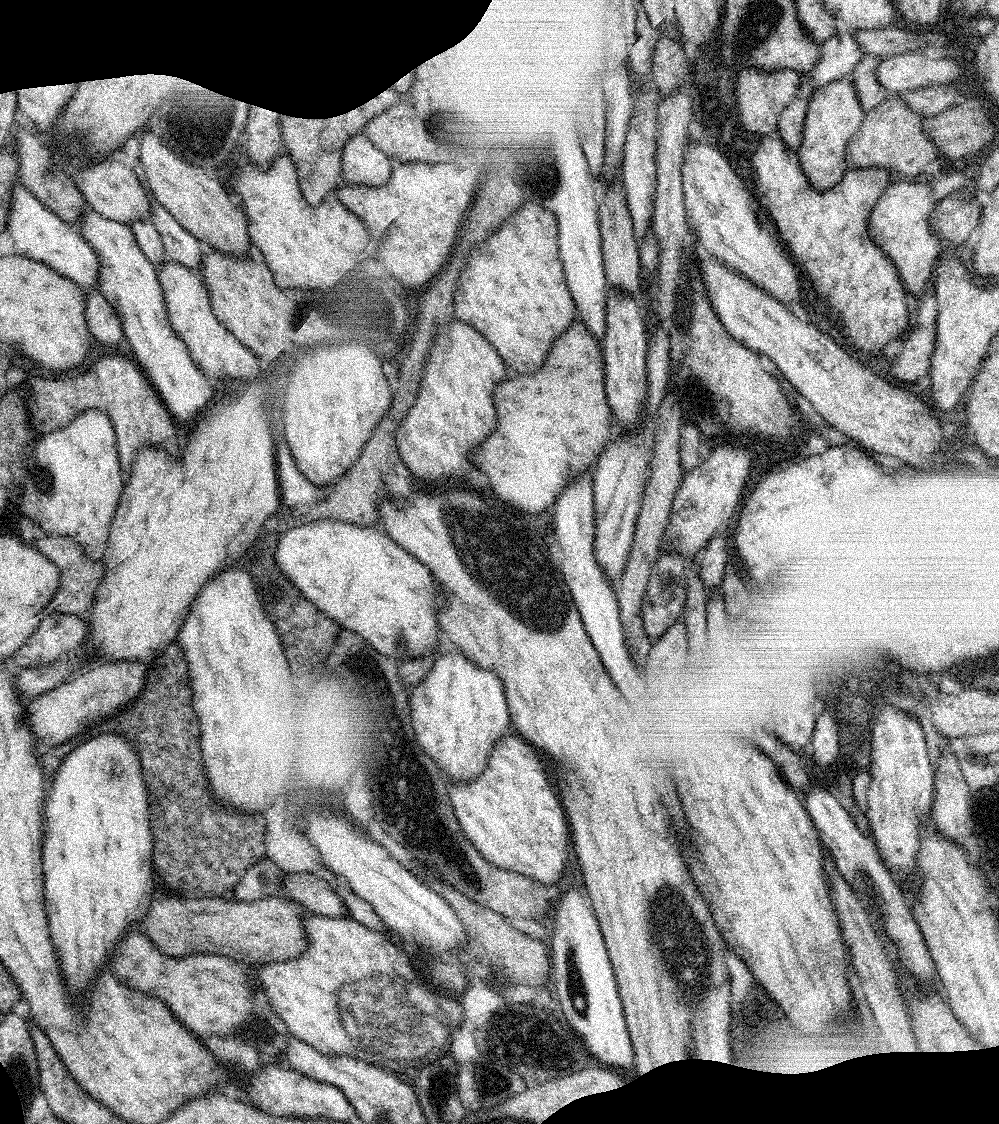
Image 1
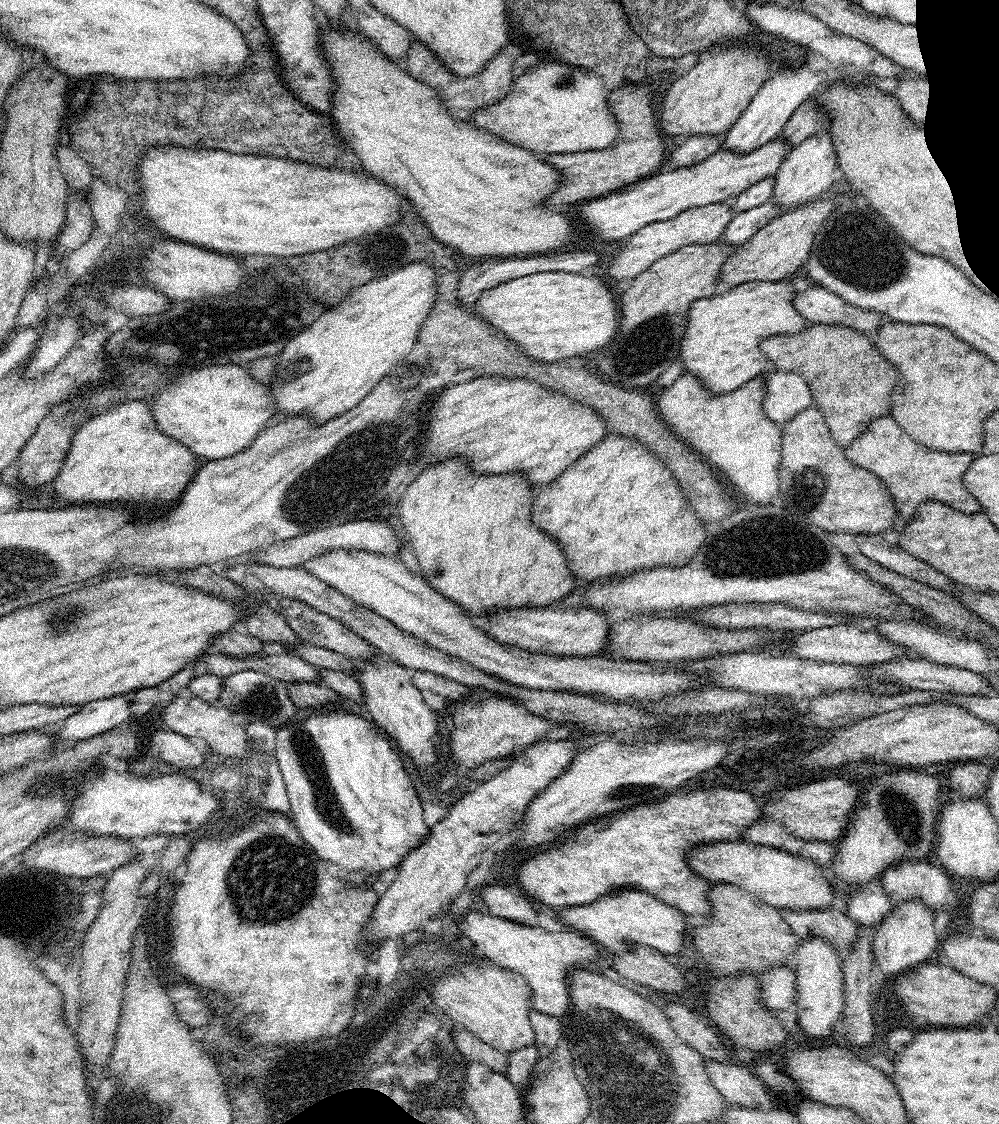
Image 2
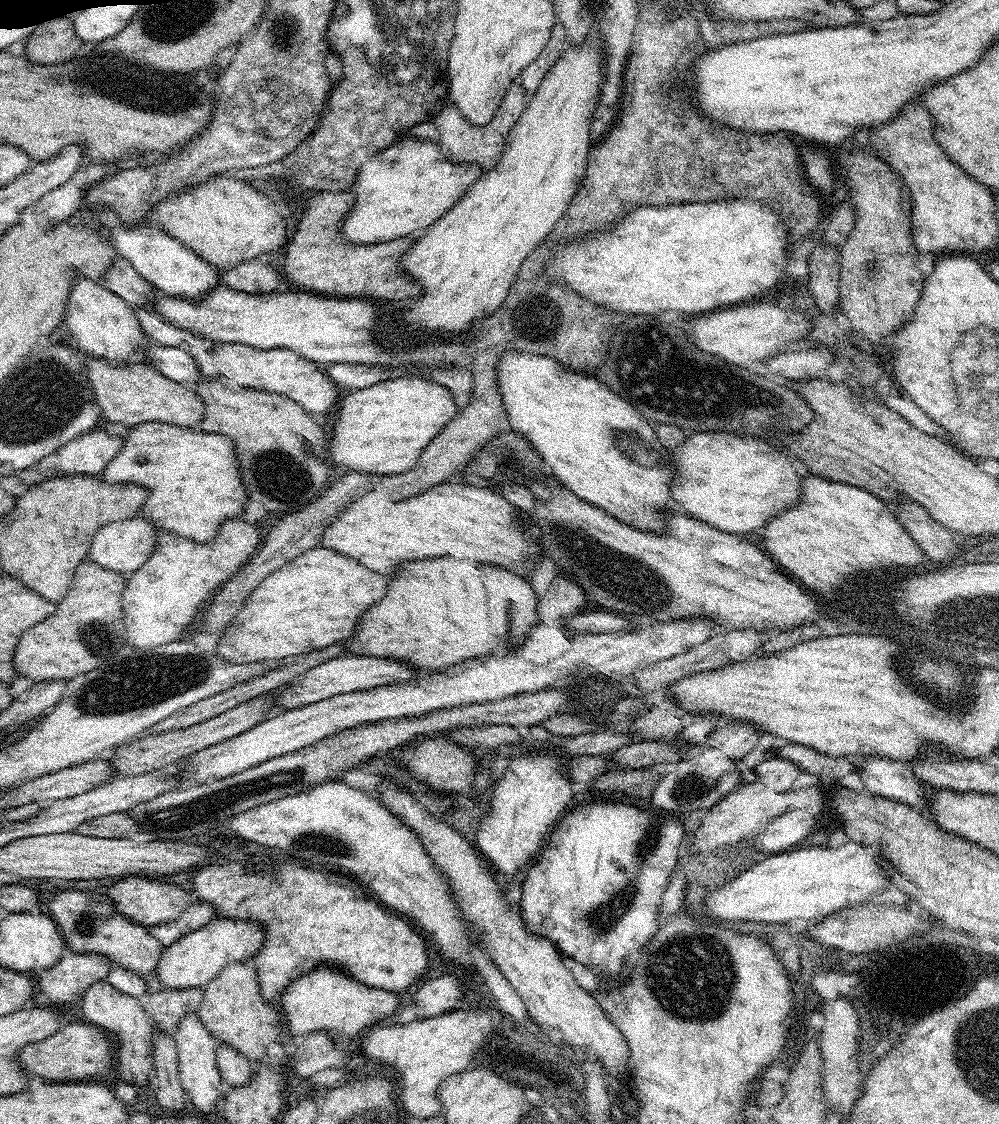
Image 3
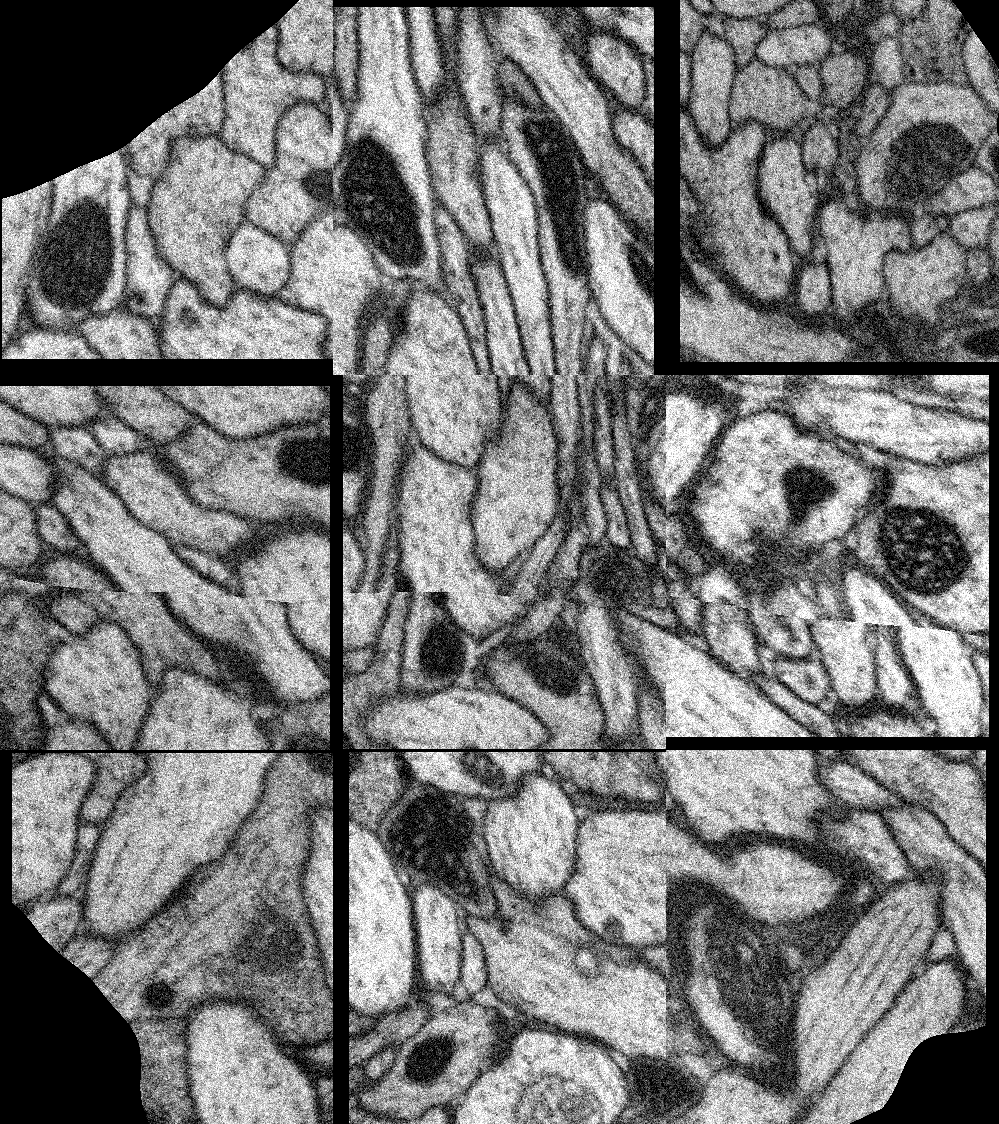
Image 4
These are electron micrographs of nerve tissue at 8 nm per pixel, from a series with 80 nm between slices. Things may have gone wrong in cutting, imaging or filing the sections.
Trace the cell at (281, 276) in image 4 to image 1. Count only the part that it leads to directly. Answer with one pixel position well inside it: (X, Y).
(364, 162)

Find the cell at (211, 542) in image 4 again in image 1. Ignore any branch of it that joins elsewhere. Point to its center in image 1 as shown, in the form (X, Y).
(215, 351)

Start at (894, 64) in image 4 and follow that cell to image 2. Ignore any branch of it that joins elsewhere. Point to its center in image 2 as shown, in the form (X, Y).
(739, 1086)

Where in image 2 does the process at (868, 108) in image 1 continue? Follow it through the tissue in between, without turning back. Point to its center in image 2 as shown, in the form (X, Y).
(835, 926)

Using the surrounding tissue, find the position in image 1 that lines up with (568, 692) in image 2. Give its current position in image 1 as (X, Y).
(669, 300)

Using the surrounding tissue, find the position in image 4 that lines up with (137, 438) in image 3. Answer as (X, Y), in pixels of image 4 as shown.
(164, 325)

